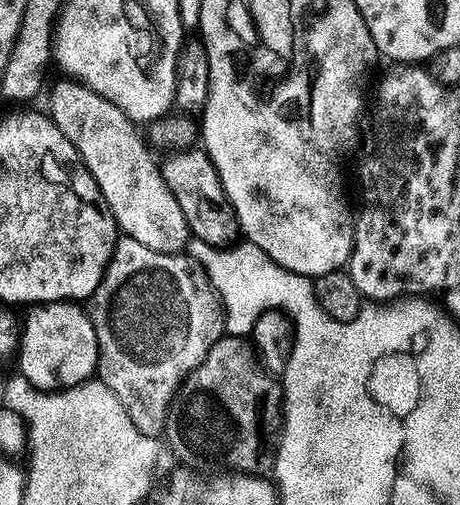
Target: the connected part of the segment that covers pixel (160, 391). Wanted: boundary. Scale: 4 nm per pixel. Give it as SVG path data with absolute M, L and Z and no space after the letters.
M121 235L106 274L102 282L98 282L98 290L94 290L86 311L98 338L98 379L114 390L118 402L126 406L130 422L134 422L142 434L159 437L165 431L168 410L180 383L200 365L210 346L214 346L226 332L224 305L212 289L204 267L187 254L160 253L135 238Z

